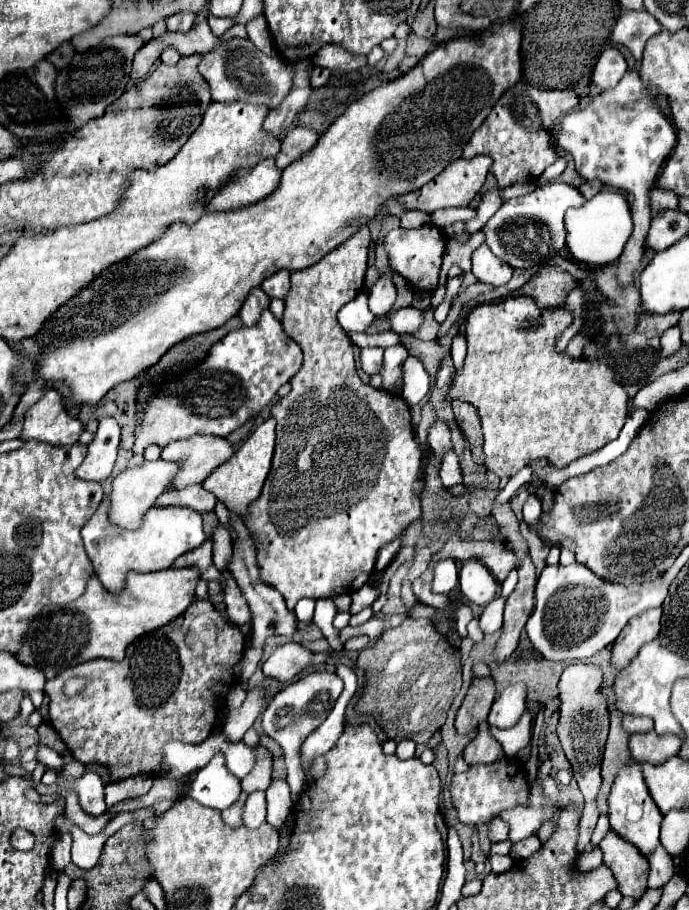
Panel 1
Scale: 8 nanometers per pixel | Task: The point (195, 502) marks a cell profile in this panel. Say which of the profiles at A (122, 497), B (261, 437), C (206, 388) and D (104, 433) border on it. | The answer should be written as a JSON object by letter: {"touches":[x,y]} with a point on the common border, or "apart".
{"A":{"touches":[161,494]},"B":{"touches":[209,491]},"C":"apart","D":"apart"}

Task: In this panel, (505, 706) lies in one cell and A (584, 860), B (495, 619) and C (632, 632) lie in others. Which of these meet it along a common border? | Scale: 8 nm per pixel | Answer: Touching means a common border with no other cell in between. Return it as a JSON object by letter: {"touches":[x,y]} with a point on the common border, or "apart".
{"A":"apart","B":"apart","C":"apart"}

